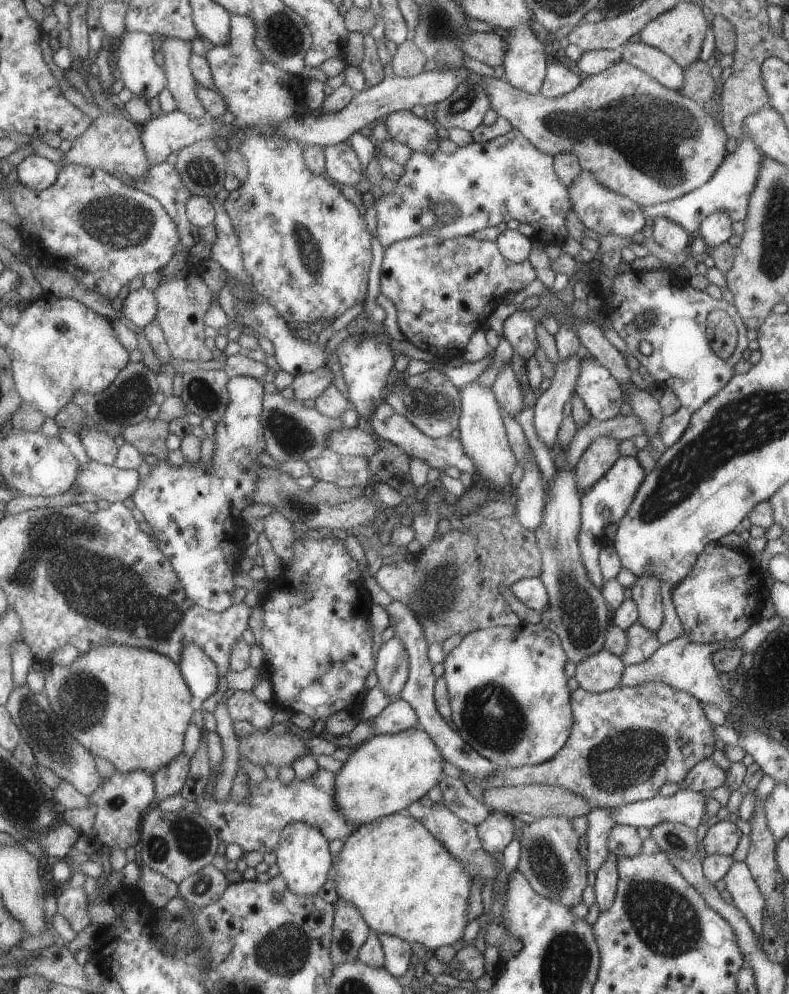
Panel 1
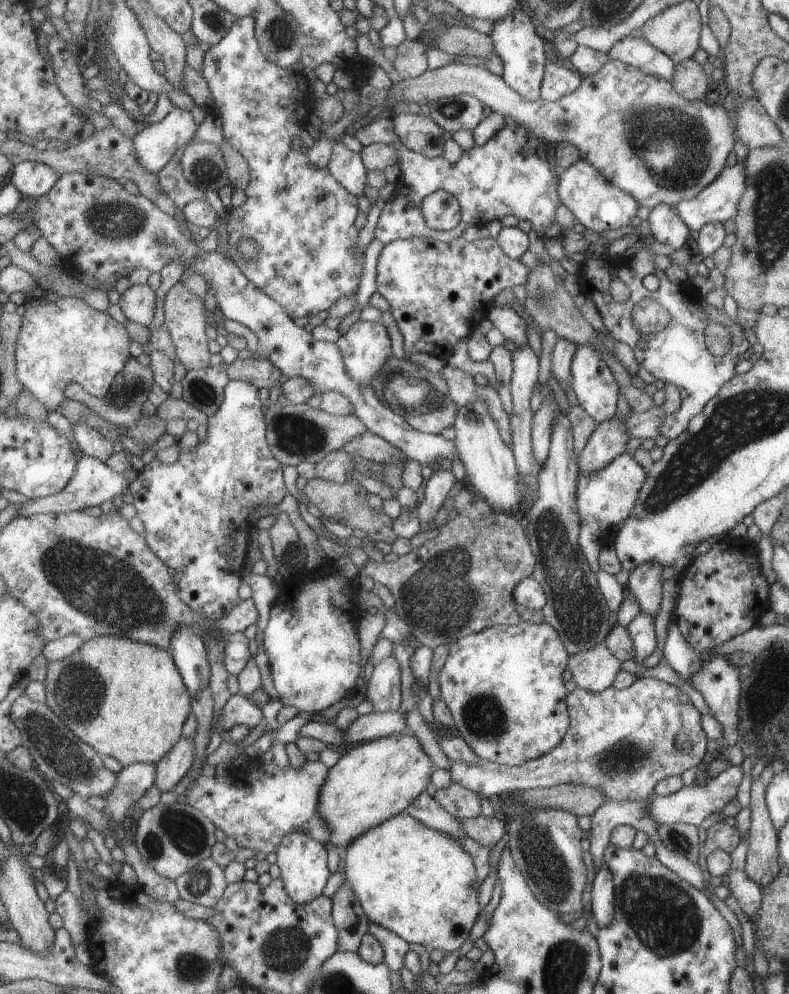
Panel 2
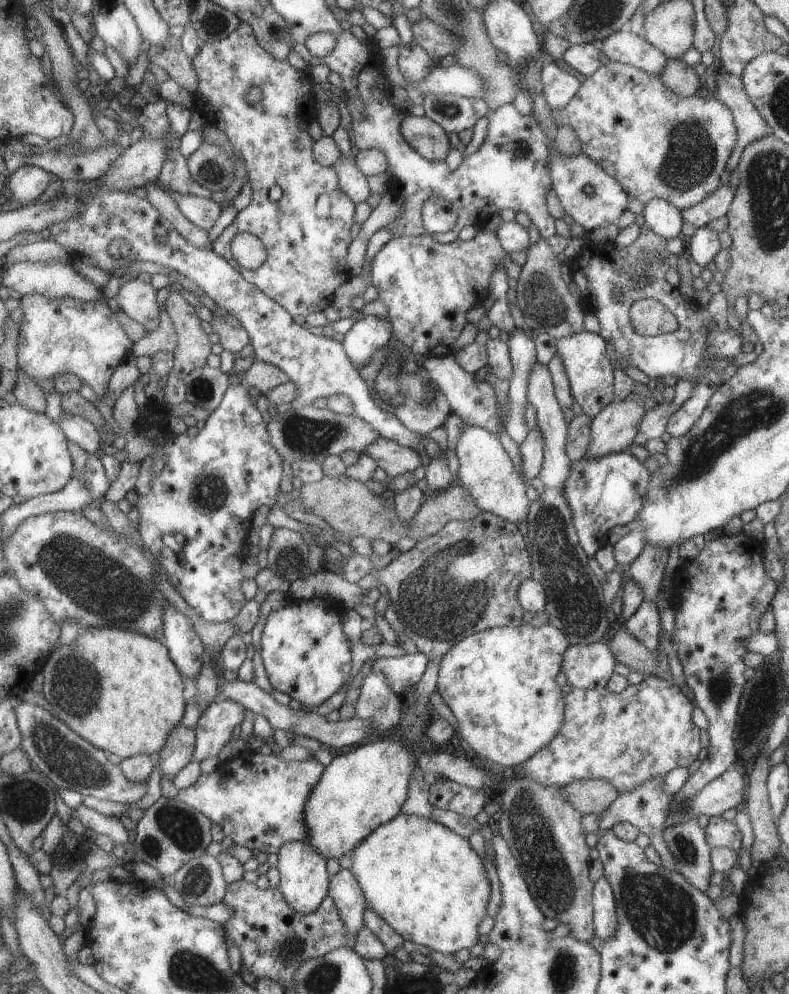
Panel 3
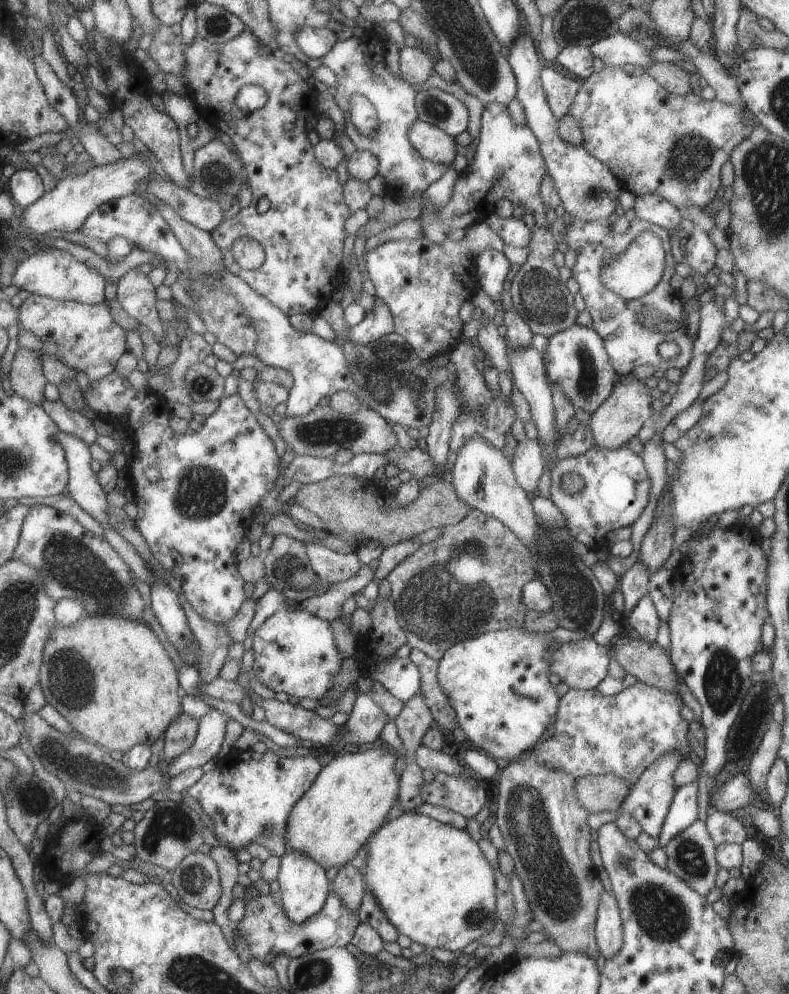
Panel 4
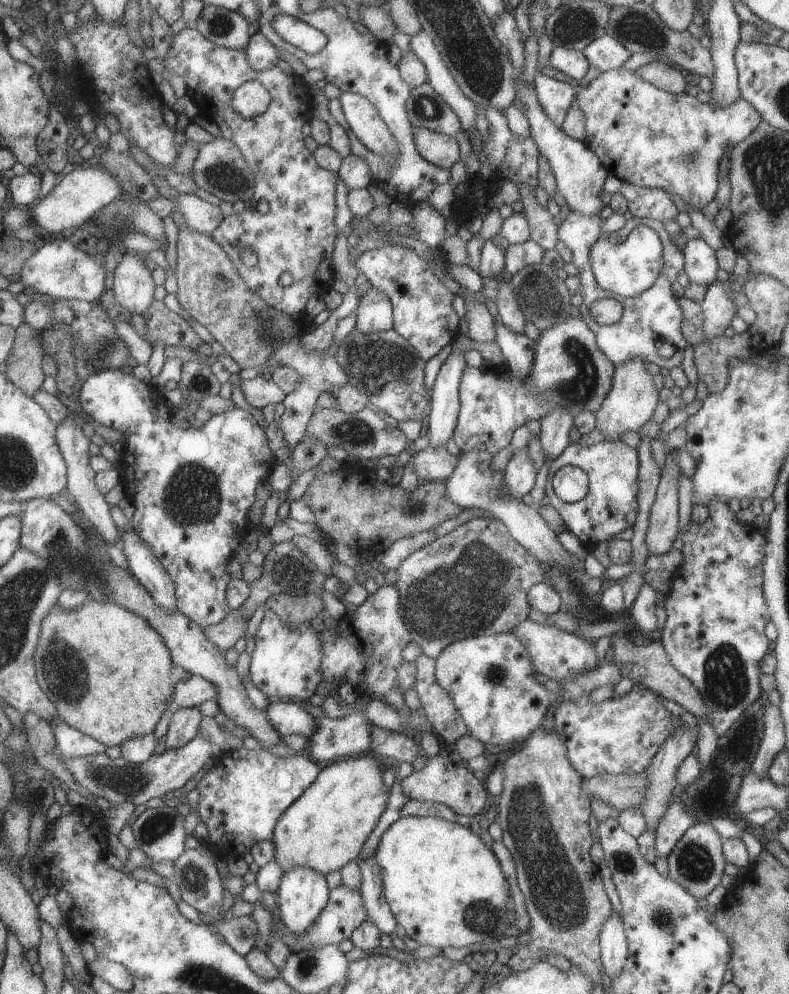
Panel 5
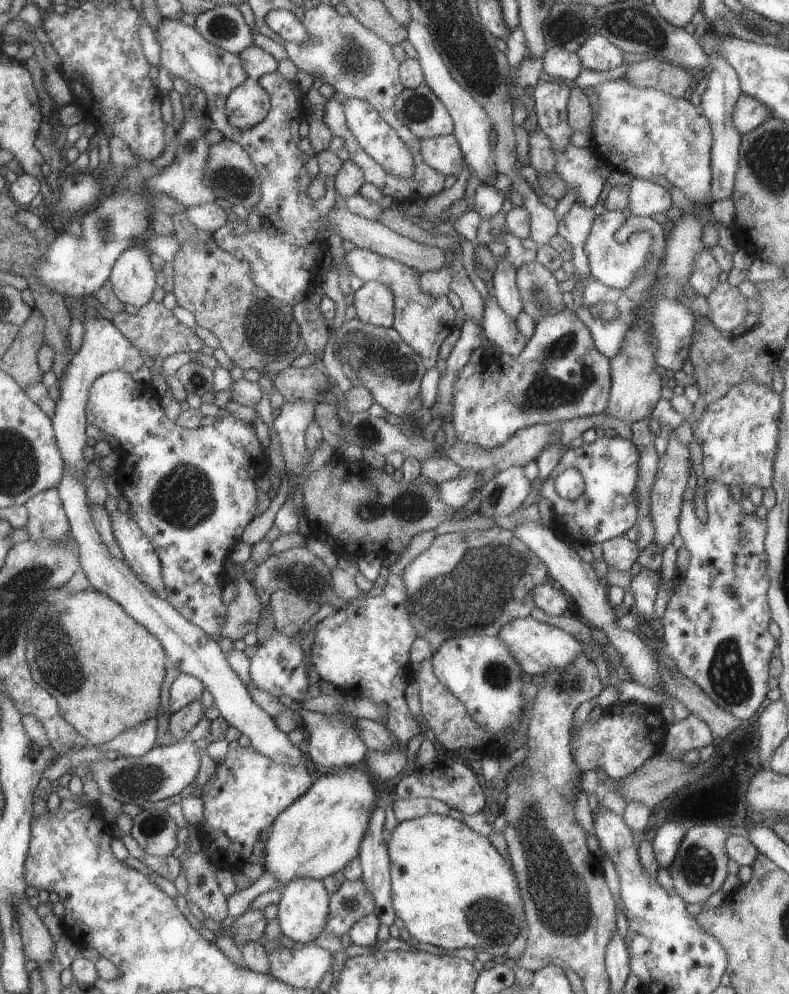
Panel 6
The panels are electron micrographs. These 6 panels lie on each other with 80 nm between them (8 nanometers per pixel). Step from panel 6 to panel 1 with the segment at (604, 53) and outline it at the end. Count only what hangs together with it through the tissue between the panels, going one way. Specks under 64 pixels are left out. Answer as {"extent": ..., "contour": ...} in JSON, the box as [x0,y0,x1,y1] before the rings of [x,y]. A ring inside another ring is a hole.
{"extent":[619,41,684,92],"contour":[[[641,41],[624,43],[619,50],[621,60],[627,61],[627,64],[638,68],[668,89],[680,92],[684,81],[682,68],[667,54]]]}

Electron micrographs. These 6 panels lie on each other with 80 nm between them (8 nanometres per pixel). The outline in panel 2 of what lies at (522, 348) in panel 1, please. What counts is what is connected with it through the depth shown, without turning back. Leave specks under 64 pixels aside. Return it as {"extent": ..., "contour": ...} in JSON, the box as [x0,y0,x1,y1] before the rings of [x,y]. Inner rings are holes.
{"extent":[486,305,526,347],"contour":[[[509,305],[494,307],[486,314],[486,319],[491,322],[502,336],[513,342],[516,347],[526,342],[525,322],[513,311]]]}

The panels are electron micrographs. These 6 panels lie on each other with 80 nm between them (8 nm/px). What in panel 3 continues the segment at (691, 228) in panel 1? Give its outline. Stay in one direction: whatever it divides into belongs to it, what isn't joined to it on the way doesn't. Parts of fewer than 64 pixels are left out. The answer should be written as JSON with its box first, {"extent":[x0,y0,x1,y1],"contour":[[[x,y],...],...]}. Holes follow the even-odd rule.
{"extent":[680,182,735,229],"contour":[[[729,182],[726,184],[719,185],[697,204],[682,209],[680,212],[683,220],[696,229],[703,227],[706,222],[714,218],[725,216],[735,192],[734,184],[729,184]]]}

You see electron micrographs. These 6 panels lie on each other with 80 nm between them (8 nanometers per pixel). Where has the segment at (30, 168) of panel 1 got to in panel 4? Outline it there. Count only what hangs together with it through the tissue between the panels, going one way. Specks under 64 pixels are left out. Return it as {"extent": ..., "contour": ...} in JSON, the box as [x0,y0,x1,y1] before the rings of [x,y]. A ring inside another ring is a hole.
{"extent":[7,169,45,208],"contour":[[[33,169],[14,170],[7,180],[7,186],[13,202],[23,208],[33,204],[45,191],[41,178]]]}

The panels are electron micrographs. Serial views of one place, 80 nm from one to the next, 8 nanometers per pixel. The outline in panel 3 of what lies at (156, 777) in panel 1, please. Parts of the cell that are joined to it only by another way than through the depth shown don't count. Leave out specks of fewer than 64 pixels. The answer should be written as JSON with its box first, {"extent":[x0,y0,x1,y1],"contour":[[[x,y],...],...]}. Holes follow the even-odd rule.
{"extent":[158,723,195,777],"contour":[[[177,723],[166,736],[165,744],[158,752],[158,769],[160,774],[172,777],[187,762],[195,746],[194,729]]]}

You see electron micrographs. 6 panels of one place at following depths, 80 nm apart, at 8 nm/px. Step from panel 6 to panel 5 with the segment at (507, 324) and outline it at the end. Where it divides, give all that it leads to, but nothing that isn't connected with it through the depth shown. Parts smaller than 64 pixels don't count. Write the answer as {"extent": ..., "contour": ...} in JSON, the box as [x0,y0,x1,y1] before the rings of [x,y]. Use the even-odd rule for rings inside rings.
{"extent":[493,319,534,380],"contour":[[[501,319],[493,323],[494,341],[503,355],[504,368],[523,380],[533,362],[534,342],[523,333],[513,332]]]}

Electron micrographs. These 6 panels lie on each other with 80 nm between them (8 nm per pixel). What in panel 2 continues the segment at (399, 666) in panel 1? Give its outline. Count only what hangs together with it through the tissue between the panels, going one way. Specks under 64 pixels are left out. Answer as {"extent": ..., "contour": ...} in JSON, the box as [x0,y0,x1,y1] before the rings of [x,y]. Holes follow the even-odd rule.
{"extent":[364,652,399,713],"contour":[[[392,652],[373,667],[366,681],[364,700],[371,704],[371,713],[397,711],[399,708],[399,664]]]}

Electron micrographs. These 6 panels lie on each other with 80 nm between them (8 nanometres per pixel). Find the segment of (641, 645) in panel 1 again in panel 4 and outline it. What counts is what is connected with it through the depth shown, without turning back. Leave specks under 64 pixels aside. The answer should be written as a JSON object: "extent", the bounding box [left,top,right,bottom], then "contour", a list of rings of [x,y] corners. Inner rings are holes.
{"extent":[626,593,659,642],"contour":[[[648,593],[639,598],[626,617],[629,626],[639,634],[641,639],[649,642],[655,640],[659,617]]]}

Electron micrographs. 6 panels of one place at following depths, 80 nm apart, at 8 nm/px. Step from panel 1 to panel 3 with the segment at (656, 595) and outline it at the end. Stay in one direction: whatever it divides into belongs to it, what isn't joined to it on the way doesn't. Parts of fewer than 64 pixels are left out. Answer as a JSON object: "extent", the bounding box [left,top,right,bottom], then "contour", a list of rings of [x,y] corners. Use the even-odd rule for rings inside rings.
{"extent":[626,545,667,602],"contour":[[[643,545],[642,551],[627,569],[626,577],[635,581],[643,589],[644,599],[654,602],[660,580],[663,578],[667,551],[659,545]]]}

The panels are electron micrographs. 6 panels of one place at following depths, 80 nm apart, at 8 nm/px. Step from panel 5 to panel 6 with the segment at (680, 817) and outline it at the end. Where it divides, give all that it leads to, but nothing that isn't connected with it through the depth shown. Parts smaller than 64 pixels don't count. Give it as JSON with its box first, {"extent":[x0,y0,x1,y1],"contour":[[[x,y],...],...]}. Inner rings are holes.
{"extent":[651,821,684,873],"contour":[[[670,821],[663,823],[656,830],[651,843],[658,868],[665,870],[667,873],[672,869],[684,832],[679,825]]]}

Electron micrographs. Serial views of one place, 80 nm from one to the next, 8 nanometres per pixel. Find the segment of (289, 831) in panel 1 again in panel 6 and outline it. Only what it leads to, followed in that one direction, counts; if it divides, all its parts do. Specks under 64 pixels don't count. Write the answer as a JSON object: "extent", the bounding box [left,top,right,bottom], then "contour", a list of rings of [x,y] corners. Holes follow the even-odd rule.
{"extent":[278,879,328,945],"contour":[[[293,879],[282,887],[278,910],[280,932],[291,938],[296,944],[309,945],[319,943],[326,925],[328,913],[328,896],[322,881],[313,879]]]}

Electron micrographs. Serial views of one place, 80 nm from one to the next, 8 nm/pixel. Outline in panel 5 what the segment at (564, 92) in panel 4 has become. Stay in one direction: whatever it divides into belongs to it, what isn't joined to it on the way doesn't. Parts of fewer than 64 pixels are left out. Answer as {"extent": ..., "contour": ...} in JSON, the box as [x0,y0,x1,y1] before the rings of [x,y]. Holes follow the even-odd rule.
{"extent":[533,72,575,128],"contour":[[[540,72],[534,76],[533,86],[537,102],[542,107],[545,116],[550,118],[551,124],[560,128],[575,96],[573,87],[563,81],[544,76]]]}

